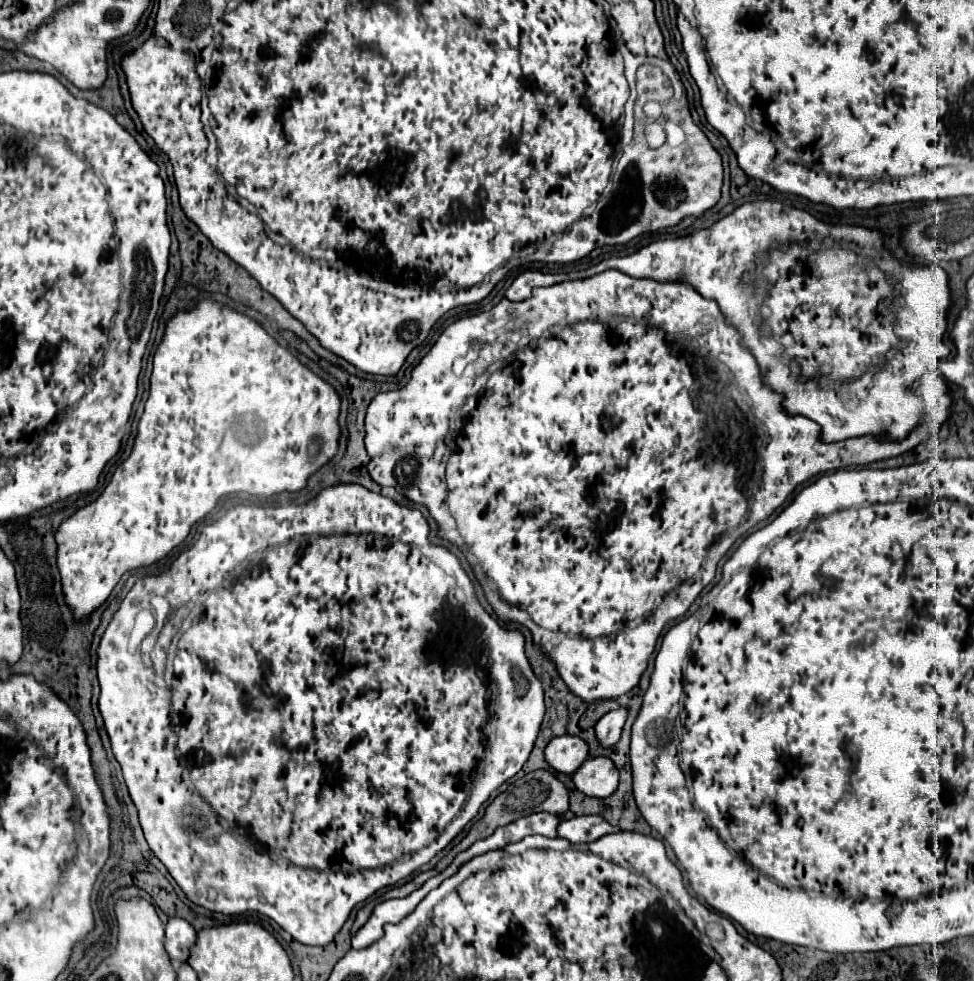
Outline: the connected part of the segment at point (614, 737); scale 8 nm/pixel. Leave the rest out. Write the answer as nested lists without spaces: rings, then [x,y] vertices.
[[[616,708],[602,716],[602,720],[596,724],[596,734],[602,746],[614,746],[620,740],[626,716],[628,708]]]

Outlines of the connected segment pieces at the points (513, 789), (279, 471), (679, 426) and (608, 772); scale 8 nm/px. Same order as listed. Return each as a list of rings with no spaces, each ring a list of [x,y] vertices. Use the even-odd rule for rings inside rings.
[[[534,770],[534,772],[528,772],[528,774],[524,774],[522,778],[518,778],[516,782],[512,782],[512,784],[508,786],[508,790],[500,792],[500,794],[494,798],[494,802],[486,808],[484,818],[478,820],[478,822],[470,828],[468,836],[466,836],[458,846],[454,846],[452,852],[456,854],[456,852],[460,852],[460,850],[466,850],[466,848],[472,846],[476,840],[482,840],[482,838],[494,834],[494,830],[496,830],[498,826],[506,826],[506,824],[514,822],[518,816],[528,816],[528,814],[532,814],[532,812],[546,812],[546,810],[548,810],[548,812],[556,812],[556,814],[564,814],[564,812],[568,810],[568,806],[570,806],[568,800],[570,800],[568,790],[566,790],[564,782],[560,782],[560,780],[556,778],[556,774],[552,774],[550,770]]]
[[[200,300],[200,304],[190,310],[190,312],[178,312],[166,326],[166,334],[162,344],[156,350],[154,356],[154,370],[150,378],[150,396],[145,403],[144,411],[140,422],[138,422],[138,436],[134,440],[134,450],[130,458],[118,466],[114,472],[114,478],[110,484],[104,488],[104,492],[88,506],[80,508],[74,516],[70,516],[66,522],[60,524],[56,532],[56,542],[58,542],[58,566],[62,574],[62,586],[64,586],[64,596],[66,604],[76,612],[76,620],[82,616],[88,616],[94,608],[106,602],[114,586],[118,584],[120,576],[128,570],[148,566],[160,558],[164,558],[174,546],[186,540],[190,528],[194,522],[204,518],[220,500],[222,494],[234,494],[234,492],[246,492],[254,496],[270,496],[276,492],[294,492],[306,486],[306,480],[312,472],[316,472],[322,464],[326,464],[338,450],[338,436],[340,436],[340,426],[338,426],[338,414],[340,414],[340,398],[336,390],[326,384],[322,378],[312,374],[306,366],[302,366],[286,348],[276,344],[274,338],[270,338],[260,324],[256,324],[252,318],[238,314],[214,300]]]
[[[606,270],[606,272],[602,272],[602,274],[596,274],[596,276],[592,276],[592,278],[586,278],[586,280],[576,280],[576,282],[560,282],[560,284],[556,284],[556,286],[552,286],[552,288],[536,288],[536,290],[534,290],[534,292],[532,292],[532,298],[528,298],[528,300],[524,300],[524,301],[521,301],[521,302],[511,302],[511,301],[510,301],[510,300],[508,300],[508,299],[507,299],[507,298],[506,298],[506,297],[504,297],[504,298],[503,298],[503,299],[502,299],[502,300],[501,300],[501,301],[500,301],[500,302],[499,302],[499,303],[498,303],[498,304],[497,304],[497,305],[496,305],[496,306],[495,306],[495,307],[494,307],[494,308],[493,308],[493,314],[492,314],[492,312],[486,312],[486,314],[480,314],[480,316],[470,316],[470,318],[462,318],[462,320],[458,320],[458,322],[454,322],[454,324],[452,324],[452,326],[448,326],[448,328],[446,328],[446,330],[444,330],[444,332],[442,332],[442,334],[440,334],[440,338],[438,338],[438,340],[436,340],[436,344],[434,344],[434,346],[432,346],[432,350],[430,350],[430,352],[428,352],[428,354],[426,354],[426,356],[424,356],[424,358],[422,358],[422,360],[420,360],[420,364],[418,364],[418,366],[416,366],[416,368],[414,368],[414,370],[412,370],[412,378],[410,378],[410,382],[408,382],[408,384],[406,384],[406,386],[404,386],[404,388],[402,388],[402,390],[392,390],[392,392],[382,392],[382,394],[378,394],[378,396],[376,396],[376,398],[374,398],[374,400],[372,400],[372,402],[370,402],[370,406],[368,406],[368,412],[366,412],[366,422],[364,422],[364,424],[366,424],[366,450],[368,450],[368,456],[370,456],[370,462],[368,462],[368,472],[370,472],[370,476],[372,476],[372,478],[374,478],[374,480],[376,480],[376,482],[378,482],[378,484],[380,484],[380,486],[392,486],[392,488],[396,488],[396,490],[402,490],[402,492],[404,492],[404,494],[406,494],[406,496],[408,496],[408,498],[410,498],[410,500],[414,500],[414,502],[418,502],[418,504],[424,504],[424,506],[426,506],[426,508],[428,508],[428,510],[430,510],[430,514],[432,514],[432,518],[434,518],[434,520],[436,520],[436,522],[437,522],[437,523],[438,523],[438,525],[439,525],[439,528],[438,528],[438,529],[439,529],[439,532],[438,532],[438,534],[439,534],[439,536],[440,536],[440,537],[441,537],[441,538],[443,538],[443,539],[446,539],[446,540],[448,540],[448,541],[449,541],[449,542],[450,542],[450,543],[451,543],[451,544],[454,544],[454,545],[456,545],[456,546],[458,546],[458,547],[459,547],[459,548],[460,548],[460,549],[461,549],[461,550],[462,550],[462,551],[463,551],[463,552],[464,552],[464,553],[465,553],[465,552],[466,552],[466,551],[467,551],[467,549],[466,549],[466,547],[467,547],[467,545],[466,545],[466,544],[468,544],[468,546],[470,546],[470,548],[472,548],[472,554],[474,554],[474,556],[476,556],[476,558],[478,558],[478,562],[480,562],[480,564],[470,564],[470,566],[471,566],[471,567],[474,567],[474,568],[472,568],[472,570],[473,570],[473,573],[474,573],[474,575],[475,575],[475,577],[476,577],[476,578],[477,578],[477,579],[478,579],[478,581],[479,581],[479,583],[480,583],[480,585],[481,585],[481,587],[482,587],[482,588],[483,588],[483,590],[484,590],[484,593],[485,593],[485,596],[486,596],[486,598],[487,598],[487,600],[488,600],[488,602],[489,602],[489,603],[490,603],[490,604],[491,604],[491,606],[492,606],[492,607],[493,607],[493,609],[494,609],[494,610],[496,610],[496,614],[498,614],[498,616],[500,616],[500,618],[502,618],[502,620],[514,620],[514,622],[520,622],[520,624],[524,624],[524,626],[526,626],[526,628],[528,628],[528,629],[529,629],[529,630],[530,630],[530,632],[531,632],[531,634],[532,634],[532,636],[534,636],[534,642],[536,642],[536,644],[540,644],[540,646],[542,646],[542,648],[544,648],[544,652],[546,652],[546,654],[548,654],[548,658],[550,658],[550,660],[552,660],[552,662],[554,662],[554,664],[556,664],[556,670],[558,670],[558,672],[560,672],[560,676],[562,676],[562,680],[564,680],[564,682],[566,682],[566,684],[568,684],[568,688],[572,688],[572,692],[576,692],[576,696],[580,696],[580,698],[582,698],[582,700],[584,700],[584,702],[592,702],[592,700],[602,700],[602,698],[618,698],[618,696],[620,696],[620,694],[626,694],[626,692],[628,692],[628,690],[632,690],[632,688],[634,688],[634,686],[636,686],[636,684],[638,684],[638,680],[640,680],[640,676],[642,676],[642,672],[644,672],[644,670],[646,670],[646,666],[648,666],[648,658],[650,658],[650,656],[652,656],[652,652],[654,652],[654,648],[656,648],[656,640],[658,640],[658,636],[660,636],[660,634],[662,634],[662,630],[664,630],[664,626],[666,626],[666,624],[668,624],[668,622],[672,622],[672,620],[676,620],[676,618],[680,618],[680,616],[684,616],[684,614],[686,614],[686,610],[688,610],[688,608],[690,608],[690,606],[692,606],[692,602],[694,602],[694,600],[696,600],[696,596],[698,596],[698,594],[700,594],[700,592],[702,592],[702,588],[704,588],[704,586],[706,586],[706,584],[708,584],[708,582],[712,582],[712,578],[714,578],[714,570],[716,570],[716,564],[718,564],[718,560],[720,560],[720,558],[722,558],[722,556],[724,556],[724,554],[722,554],[722,550],[720,550],[720,540],[722,540],[722,538],[724,538],[724,536],[728,536],[728,538],[730,538],[730,534],[732,534],[732,532],[736,532],[736,528],[738,528],[738,526],[740,526],[740,524],[742,524],[742,522],[744,522],[744,520],[746,520],[746,522],[748,522],[748,524],[746,524],[746,530],[748,530],[748,528],[752,528],[752,526],[756,526],[756,524],[758,524],[758,522],[762,522],[762,520],[766,520],[766,518],[768,518],[768,516],[770,516],[770,514],[772,514],[772,512],[774,512],[774,510],[776,510],[776,508],[778,508],[778,506],[782,506],[782,504],[784,504],[784,500],[786,500],[786,498],[788,498],[788,496],[790,496],[790,494],[792,494],[792,492],[794,492],[794,488],[796,488],[796,486],[798,486],[798,484],[802,484],[802,482],[806,482],[806,480],[810,480],[810,478],[812,478],[812,476],[818,476],[818,474],[824,474],[824,472],[830,472],[830,470],[838,470],[838,468],[852,468],[852,466],[866,466],[866,464],[870,464],[870,462],[876,462],[876,460],[884,460],[884,458],[894,458],[894,456],[900,456],[900,454],[904,454],[904,452],[908,452],[908,450],[912,450],[912,448],[914,448],[914,446],[918,446],[918,444],[920,444],[920,442],[924,442],[924,440],[928,440],[928,438],[932,438],[932,436],[934,436],[934,434],[936,434],[936,432],[938,432],[938,430],[940,430],[940,424],[942,424],[942,418],[938,418],[938,416],[930,416],[930,418],[926,418],[926,420],[924,420],[924,422],[922,422],[922,424],[920,424],[920,428],[916,428],[916,430],[914,430],[914,432],[912,432],[912,434],[910,434],[910,436],[908,436],[908,438],[906,438],[906,440],[900,440],[900,442],[880,442],[880,440],[876,440],[876,438],[872,438],[872,436],[862,436],[862,438],[854,438],[854,440],[842,440],[842,442],[832,442],[832,444],[826,444],[826,442],[820,442],[820,436],[818,436],[818,434],[820,434],[820,432],[818,432],[818,424],[816,424],[816,422],[812,422],[812,420],[808,420],[808,418],[806,418],[806,416],[788,416],[788,414],[786,414],[786,412],[784,412],[784,410],[782,410],[782,406],[780,406],[780,400],[782,400],[782,396],[780,396],[780,394],[776,394],[776,392],[772,392],[772,390],[770,390],[770,388],[766,388],[766,386],[764,386],[764,384],[762,384],[762,376],[760,376],[760,370],[758,370],[758,364],[756,364],[756,360],[754,360],[754,356],[750,356],[750,352],[748,352],[748,350],[744,350],[744,346],[742,346],[742,344],[740,344],[740,334],[738,334],[738,332],[736,332],[736,330],[734,330],[734,328],[732,328],[732,326],[728,326],[728,324],[726,324],[726,322],[724,322],[724,316],[722,316],[722,312],[720,312],[720,308],[718,308],[718,304],[716,304],[716,302],[714,302],[714,300],[706,300],[706,298],[702,298],[702,296],[700,296],[700,294],[698,294],[698,292],[696,292],[696,290],[694,290],[694,288],[688,288],[688,286],[686,286],[686,284],[680,284],[680,282],[656,282],[656,280],[648,280],[648,278],[642,278],[642,280],[638,280],[638,278],[632,278],[632,276],[628,276],[628,274],[622,274],[622,272],[618,272],[618,270]],[[494,316],[508,316],[508,318],[510,318],[510,316],[511,316],[511,318],[513,318],[513,319],[514,319],[514,320],[511,320],[511,321],[509,321],[509,322],[508,322],[508,325],[507,325],[507,329],[509,329],[509,328],[511,328],[511,327],[516,327],[516,328],[520,328],[520,327],[522,327],[522,326],[523,326],[523,325],[526,325],[526,324],[527,324],[527,325],[529,325],[529,335],[530,335],[530,337],[531,337],[531,338],[532,338],[532,339],[536,339],[536,338],[539,338],[539,337],[541,337],[541,336],[542,336],[542,338],[540,338],[540,344],[534,344],[534,346],[536,346],[536,348],[530,348],[530,346],[526,346],[526,348],[522,348],[522,350],[518,350],[518,352],[516,352],[516,360],[508,360],[508,364],[504,364],[504,366],[500,366],[500,368],[498,368],[498,370],[496,370],[496,372],[494,372],[494,374],[492,374],[492,376],[490,376],[490,378],[488,378],[488,384],[486,384],[486,386],[484,386],[484,390],[482,390],[482,392],[480,392],[480,394],[478,394],[478,396],[471,396],[471,397],[469,397],[469,398],[468,398],[468,392],[470,392],[470,390],[472,390],[472,384],[474,384],[474,376],[468,376],[468,374],[464,374],[464,376],[460,376],[460,378],[458,378],[458,376],[454,376],[454,374],[452,374],[452,362],[454,362],[454,358],[456,358],[456,356],[462,356],[462,352],[466,352],[466,348],[468,348],[468,342],[470,342],[470,340],[472,340],[472,338],[478,338],[478,340],[486,340],[486,330],[484,330],[484,326],[486,326],[486,324],[488,324],[488,322],[490,322],[490,320],[492,320],[492,318],[494,318]],[[754,406],[768,406],[768,420],[762,420],[762,418],[760,418],[760,416],[756,416],[756,414],[754,414]]]
[[[588,758],[572,776],[576,788],[594,798],[608,798],[618,788],[618,768],[610,758]]]

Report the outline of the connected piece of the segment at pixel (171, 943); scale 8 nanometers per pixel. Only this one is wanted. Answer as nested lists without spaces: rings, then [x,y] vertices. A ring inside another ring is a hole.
[[[170,918],[166,924],[166,952],[174,962],[188,962],[190,950],[196,944],[196,930],[184,918]]]

